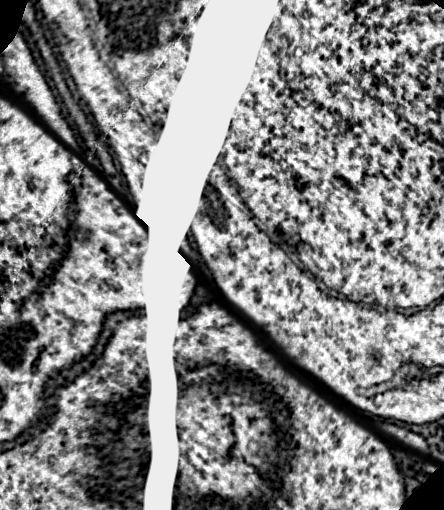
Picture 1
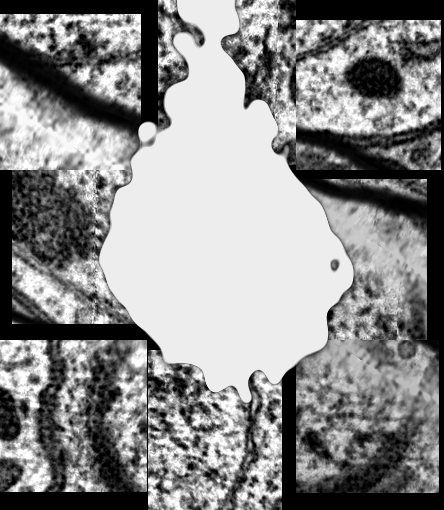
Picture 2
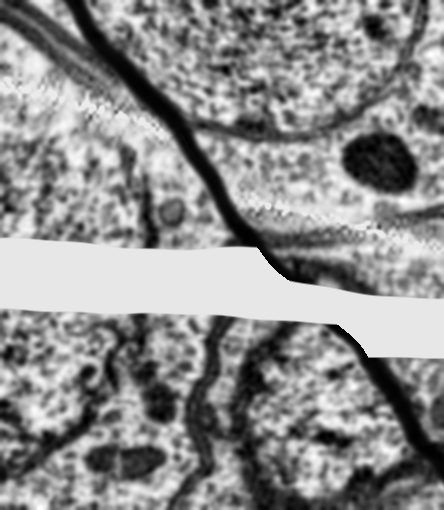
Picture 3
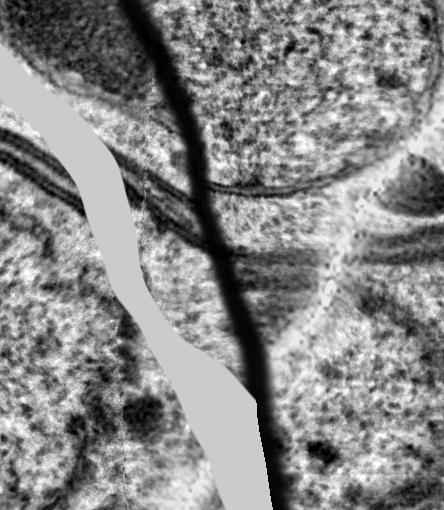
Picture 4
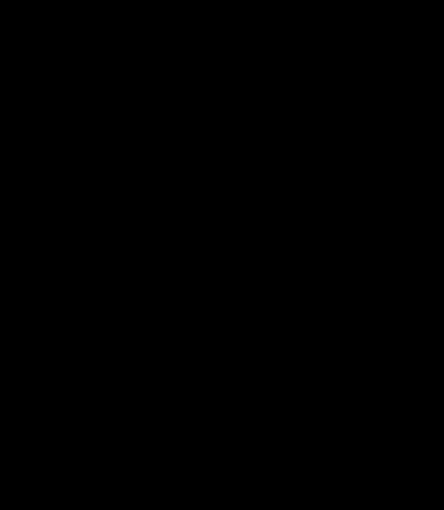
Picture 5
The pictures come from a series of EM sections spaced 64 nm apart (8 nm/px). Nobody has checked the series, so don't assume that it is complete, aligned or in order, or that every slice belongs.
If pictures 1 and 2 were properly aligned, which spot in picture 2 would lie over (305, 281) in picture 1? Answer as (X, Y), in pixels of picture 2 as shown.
(114, 66)

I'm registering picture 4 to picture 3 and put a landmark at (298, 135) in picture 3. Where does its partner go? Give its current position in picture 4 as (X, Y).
(293, 189)

